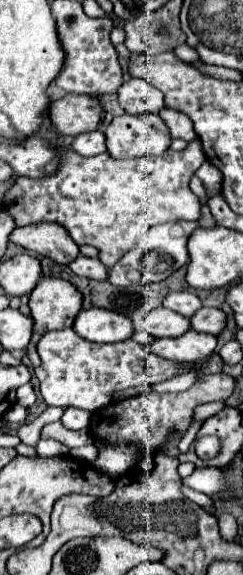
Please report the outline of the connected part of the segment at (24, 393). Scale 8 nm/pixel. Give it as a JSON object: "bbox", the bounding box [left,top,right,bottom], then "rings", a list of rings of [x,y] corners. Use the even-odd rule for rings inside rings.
{"bbox":[17,383,37,408],"rings":[[[27,383],[17,389],[17,403],[25,408],[32,406],[37,397],[31,383]]]}

